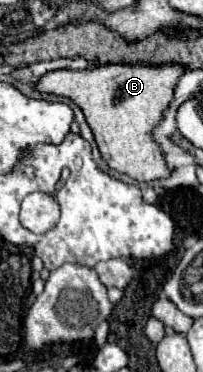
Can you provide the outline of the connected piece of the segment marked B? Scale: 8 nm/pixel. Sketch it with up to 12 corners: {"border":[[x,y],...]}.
{"border":[[184,64],[48,72],[82,108],[110,168],[172,174],[152,132]]}

